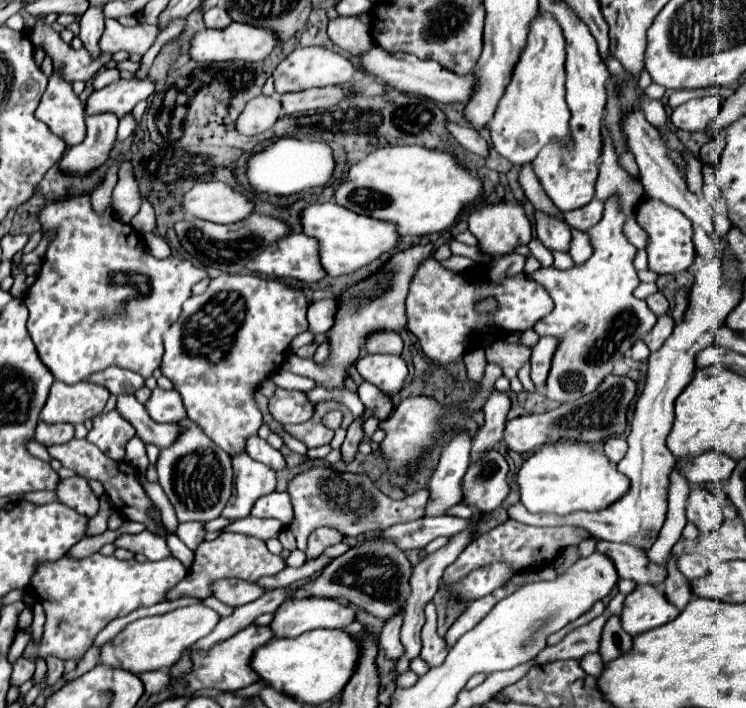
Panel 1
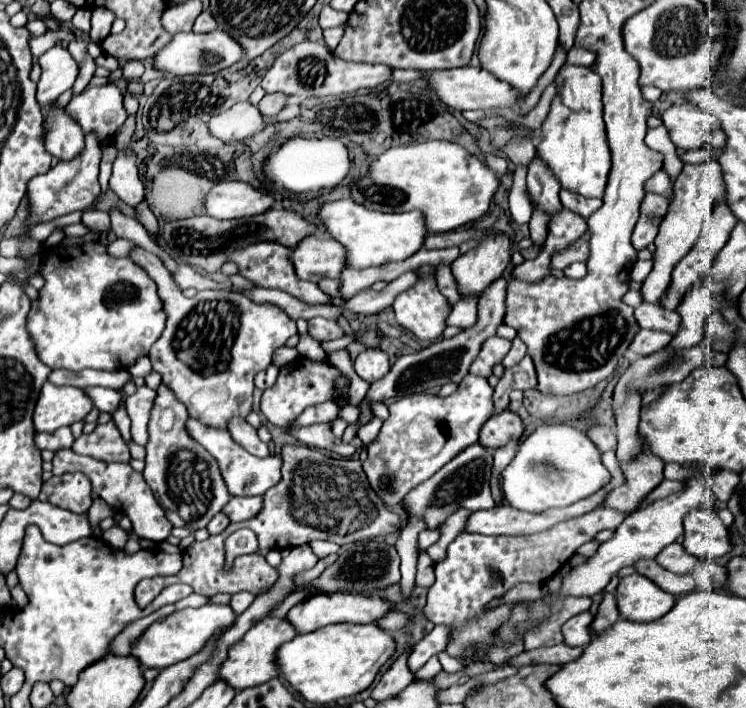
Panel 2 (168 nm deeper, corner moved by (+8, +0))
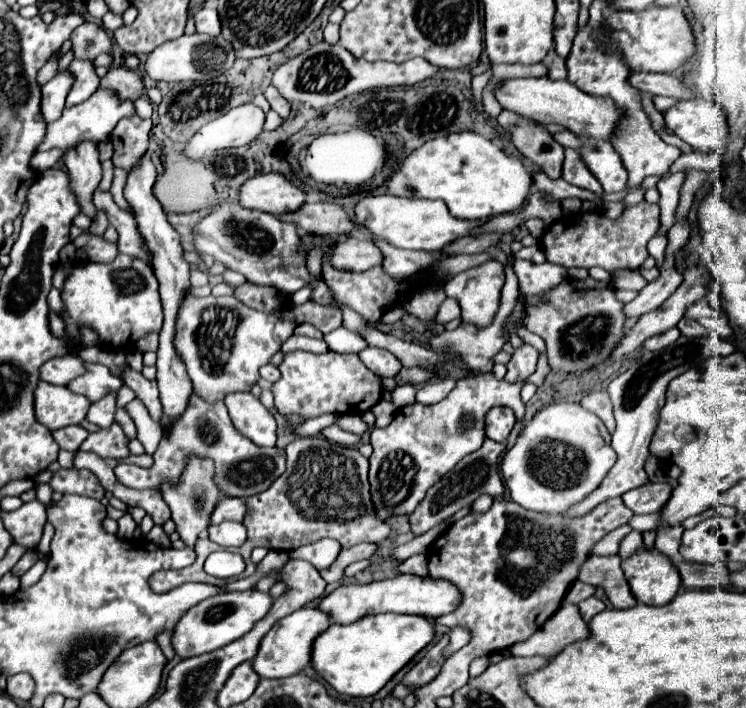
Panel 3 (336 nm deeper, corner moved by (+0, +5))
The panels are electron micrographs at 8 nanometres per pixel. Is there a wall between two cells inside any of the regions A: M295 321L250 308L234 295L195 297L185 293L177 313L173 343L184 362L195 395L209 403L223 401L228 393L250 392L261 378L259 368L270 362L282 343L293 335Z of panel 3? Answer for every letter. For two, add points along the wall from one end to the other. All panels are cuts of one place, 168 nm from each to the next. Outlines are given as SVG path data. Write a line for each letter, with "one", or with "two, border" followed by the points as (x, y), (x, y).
A: one

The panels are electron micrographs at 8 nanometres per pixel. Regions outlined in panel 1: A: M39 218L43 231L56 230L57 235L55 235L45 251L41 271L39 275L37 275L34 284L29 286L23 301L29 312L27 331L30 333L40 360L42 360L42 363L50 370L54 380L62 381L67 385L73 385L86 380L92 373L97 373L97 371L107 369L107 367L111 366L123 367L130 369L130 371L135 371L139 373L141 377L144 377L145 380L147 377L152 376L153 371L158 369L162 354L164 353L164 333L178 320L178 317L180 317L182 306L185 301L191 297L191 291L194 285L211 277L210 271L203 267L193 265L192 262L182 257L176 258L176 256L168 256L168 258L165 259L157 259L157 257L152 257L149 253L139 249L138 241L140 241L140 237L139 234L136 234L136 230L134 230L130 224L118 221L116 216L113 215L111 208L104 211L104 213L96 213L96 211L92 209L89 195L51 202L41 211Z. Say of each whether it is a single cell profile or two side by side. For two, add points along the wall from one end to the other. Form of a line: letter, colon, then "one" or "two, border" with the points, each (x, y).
A: one

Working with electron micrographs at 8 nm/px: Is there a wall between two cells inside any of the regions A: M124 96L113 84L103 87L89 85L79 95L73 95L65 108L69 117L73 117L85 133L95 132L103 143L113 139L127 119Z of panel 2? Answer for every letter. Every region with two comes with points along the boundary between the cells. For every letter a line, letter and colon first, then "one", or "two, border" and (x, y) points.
A: one

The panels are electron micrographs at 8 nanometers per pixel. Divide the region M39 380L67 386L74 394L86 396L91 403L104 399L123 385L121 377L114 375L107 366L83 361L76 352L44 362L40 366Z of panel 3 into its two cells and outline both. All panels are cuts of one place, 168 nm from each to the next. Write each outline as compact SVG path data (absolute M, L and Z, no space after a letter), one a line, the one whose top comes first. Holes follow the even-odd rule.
M67 353L64 356L55 356L40 366L39 380L46 383L67 386L77 376L85 372L85 361L75 353Z
M85 361L85 372L67 384L74 394L86 396L91 403L104 399L109 392L118 391L123 385L121 377L114 375L107 366Z

